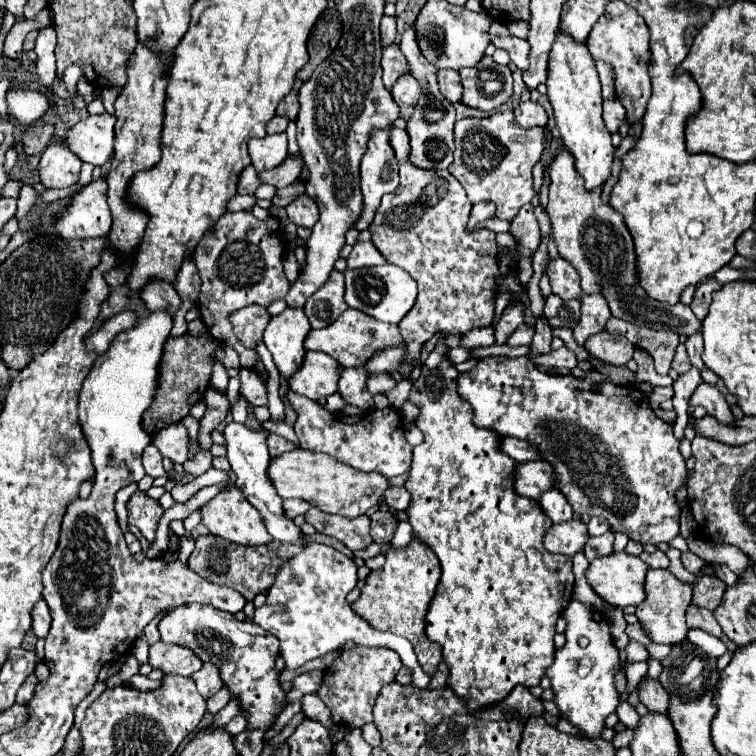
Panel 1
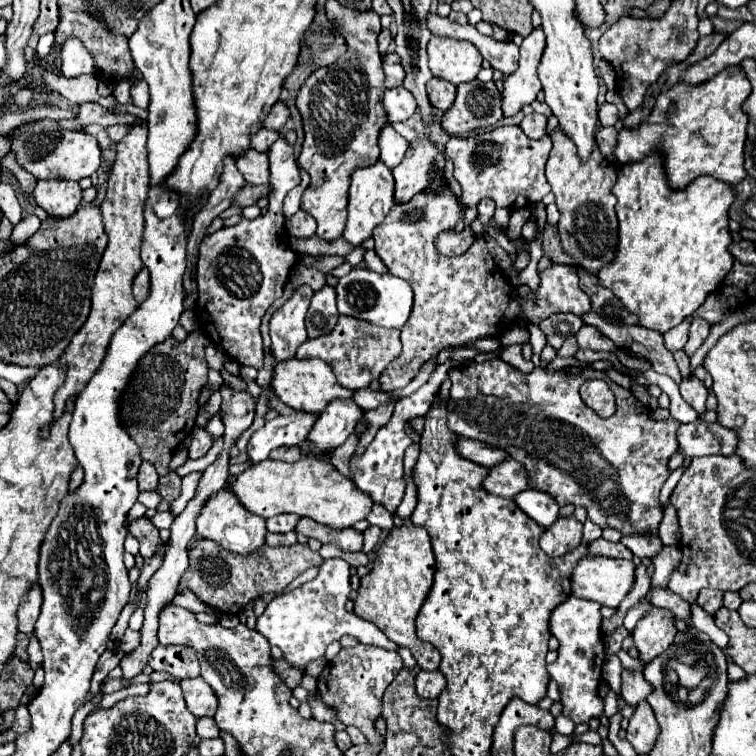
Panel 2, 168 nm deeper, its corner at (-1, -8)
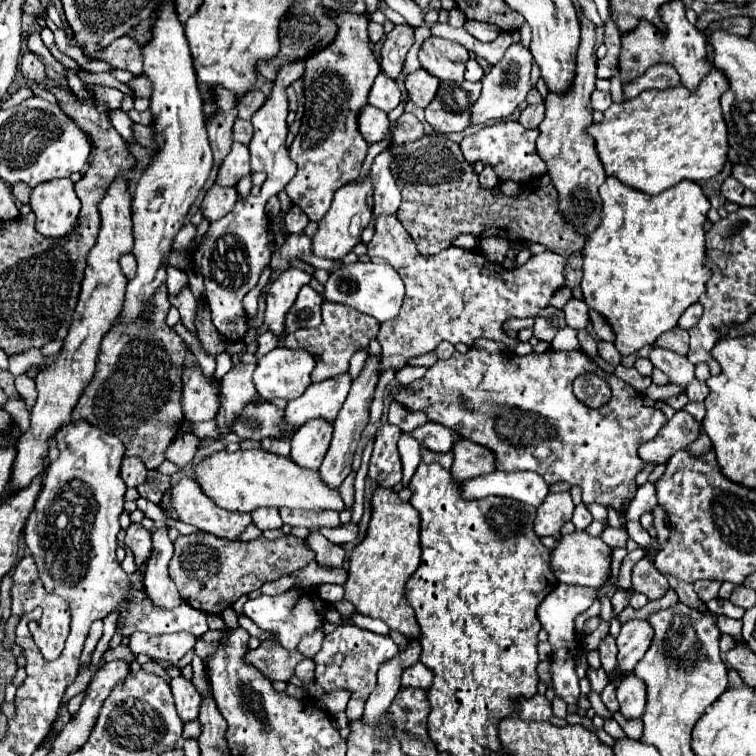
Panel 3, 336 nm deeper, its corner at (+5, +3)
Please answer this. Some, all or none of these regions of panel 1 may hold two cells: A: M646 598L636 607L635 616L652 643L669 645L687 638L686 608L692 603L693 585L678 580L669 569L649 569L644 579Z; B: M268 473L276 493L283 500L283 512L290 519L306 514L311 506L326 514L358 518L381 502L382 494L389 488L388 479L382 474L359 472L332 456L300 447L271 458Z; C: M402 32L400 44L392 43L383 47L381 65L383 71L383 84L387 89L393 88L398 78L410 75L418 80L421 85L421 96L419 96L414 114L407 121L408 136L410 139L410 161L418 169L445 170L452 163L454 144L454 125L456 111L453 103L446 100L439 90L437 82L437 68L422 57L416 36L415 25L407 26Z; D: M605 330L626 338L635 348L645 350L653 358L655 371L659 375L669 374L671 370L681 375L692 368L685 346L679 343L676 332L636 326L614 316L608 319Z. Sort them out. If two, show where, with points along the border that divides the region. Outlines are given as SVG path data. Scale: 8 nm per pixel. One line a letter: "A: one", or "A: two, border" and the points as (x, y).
A: one
B: two, border (283, 501), (289, 498), (299, 498), (303, 499), (310, 506)
C: two, border (398, 44), (408, 64), (407, 74)
D: two, border (679, 343), (674, 350), (670, 362), (671, 369)

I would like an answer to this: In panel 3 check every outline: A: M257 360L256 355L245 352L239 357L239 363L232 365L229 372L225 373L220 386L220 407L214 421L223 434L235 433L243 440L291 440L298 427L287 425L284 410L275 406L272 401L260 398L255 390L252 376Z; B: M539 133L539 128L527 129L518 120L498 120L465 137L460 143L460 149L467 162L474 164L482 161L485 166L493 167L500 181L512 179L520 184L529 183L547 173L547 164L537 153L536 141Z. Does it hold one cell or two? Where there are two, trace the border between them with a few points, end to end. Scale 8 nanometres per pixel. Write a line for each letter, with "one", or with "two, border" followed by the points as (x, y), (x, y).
A: two, border (257, 396), (249, 401), (233, 418), (229, 426), (230, 431)
B: one

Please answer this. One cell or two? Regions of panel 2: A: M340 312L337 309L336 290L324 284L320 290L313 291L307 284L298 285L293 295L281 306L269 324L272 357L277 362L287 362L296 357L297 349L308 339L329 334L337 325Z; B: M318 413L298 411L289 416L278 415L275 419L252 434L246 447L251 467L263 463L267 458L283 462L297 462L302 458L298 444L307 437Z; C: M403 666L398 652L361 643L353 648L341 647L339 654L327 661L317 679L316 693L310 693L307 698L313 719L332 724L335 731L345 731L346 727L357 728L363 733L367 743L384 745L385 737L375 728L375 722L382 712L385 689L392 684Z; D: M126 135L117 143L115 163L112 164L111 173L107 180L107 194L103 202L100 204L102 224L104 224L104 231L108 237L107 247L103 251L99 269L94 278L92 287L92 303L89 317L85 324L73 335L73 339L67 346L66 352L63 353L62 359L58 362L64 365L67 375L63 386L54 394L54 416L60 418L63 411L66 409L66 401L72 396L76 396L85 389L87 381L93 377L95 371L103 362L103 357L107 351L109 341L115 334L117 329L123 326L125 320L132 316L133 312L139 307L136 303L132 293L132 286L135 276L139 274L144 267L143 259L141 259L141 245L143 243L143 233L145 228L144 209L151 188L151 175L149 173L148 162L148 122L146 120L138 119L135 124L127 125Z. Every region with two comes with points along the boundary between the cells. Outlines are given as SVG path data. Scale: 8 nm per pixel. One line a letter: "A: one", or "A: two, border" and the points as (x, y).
A: two, border (314, 291), (304, 317), (304, 326), (308, 338)
B: two, border (297, 445), (281, 445), (273, 449), (269, 453), (269, 457)
C: two, border (316, 693), (331, 709), (346, 726)
D: one

